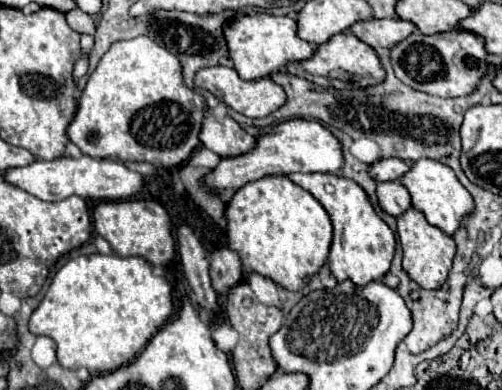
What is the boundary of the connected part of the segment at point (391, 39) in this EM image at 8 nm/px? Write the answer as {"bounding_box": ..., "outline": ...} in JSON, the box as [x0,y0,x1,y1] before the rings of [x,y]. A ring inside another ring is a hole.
{"bounding_box":[351,18,415,48],"outline":[[[371,18],[367,22],[357,22],[351,26],[351,32],[365,44],[377,48],[393,48],[395,44],[399,44],[401,40],[405,40],[407,36],[411,36],[415,32],[415,24],[407,22],[407,20],[377,20]]]}

